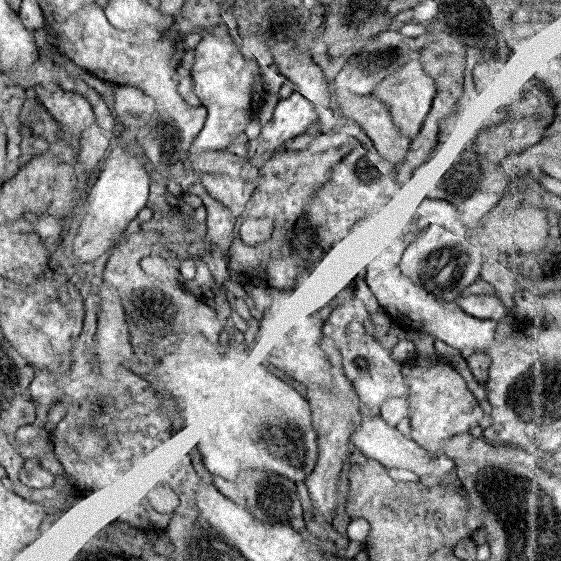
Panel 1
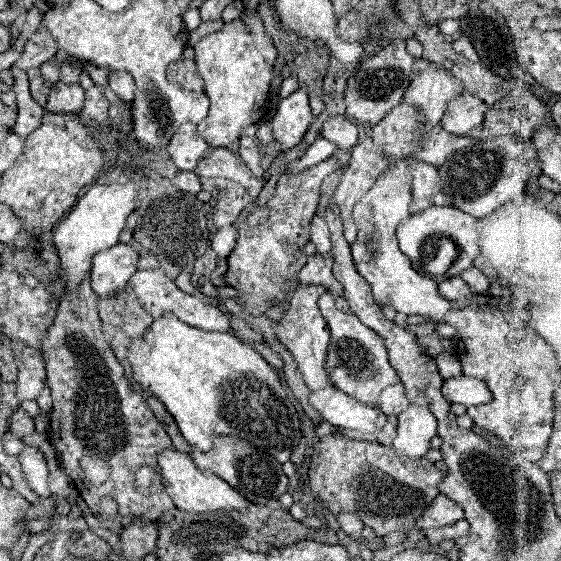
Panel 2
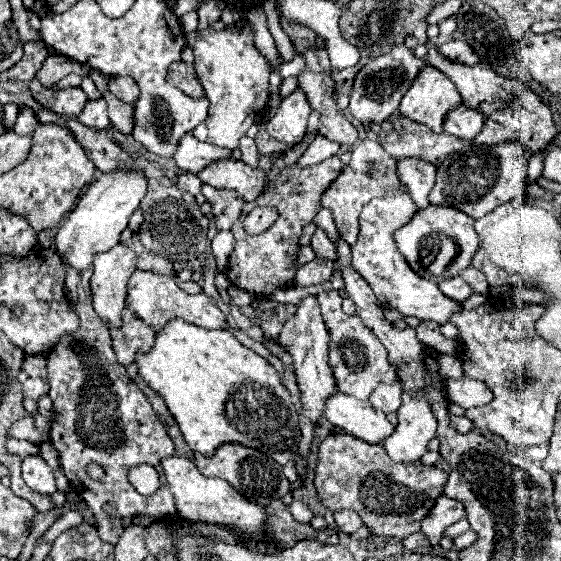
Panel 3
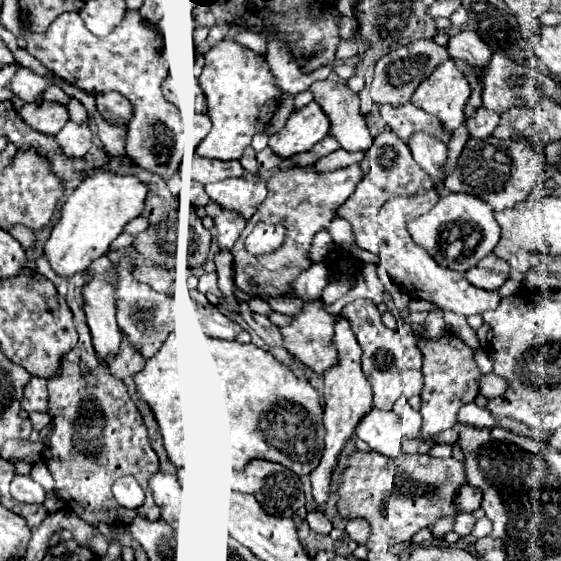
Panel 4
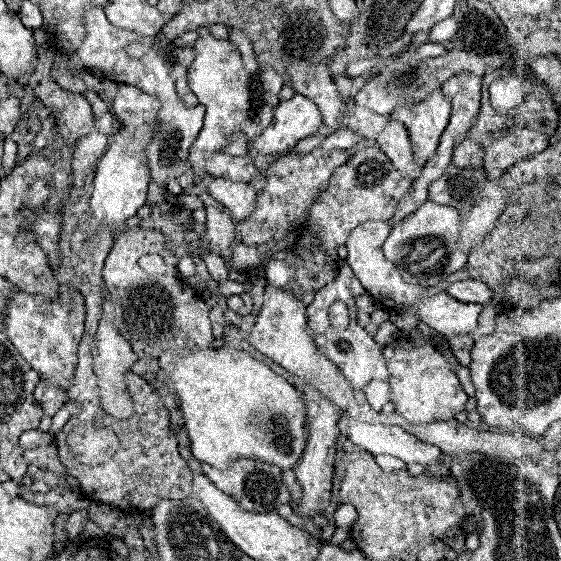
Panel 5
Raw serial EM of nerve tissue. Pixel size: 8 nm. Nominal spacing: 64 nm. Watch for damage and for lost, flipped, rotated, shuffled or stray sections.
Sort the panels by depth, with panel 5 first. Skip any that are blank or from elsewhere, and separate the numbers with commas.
5, 1, 4, 3, 2

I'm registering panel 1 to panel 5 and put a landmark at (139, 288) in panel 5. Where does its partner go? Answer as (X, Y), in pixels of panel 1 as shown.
(141, 290)

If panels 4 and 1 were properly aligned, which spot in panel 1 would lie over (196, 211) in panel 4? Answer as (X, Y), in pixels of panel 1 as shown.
(191, 200)

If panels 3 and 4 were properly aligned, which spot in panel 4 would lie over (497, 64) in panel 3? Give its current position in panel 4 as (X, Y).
(507, 53)

